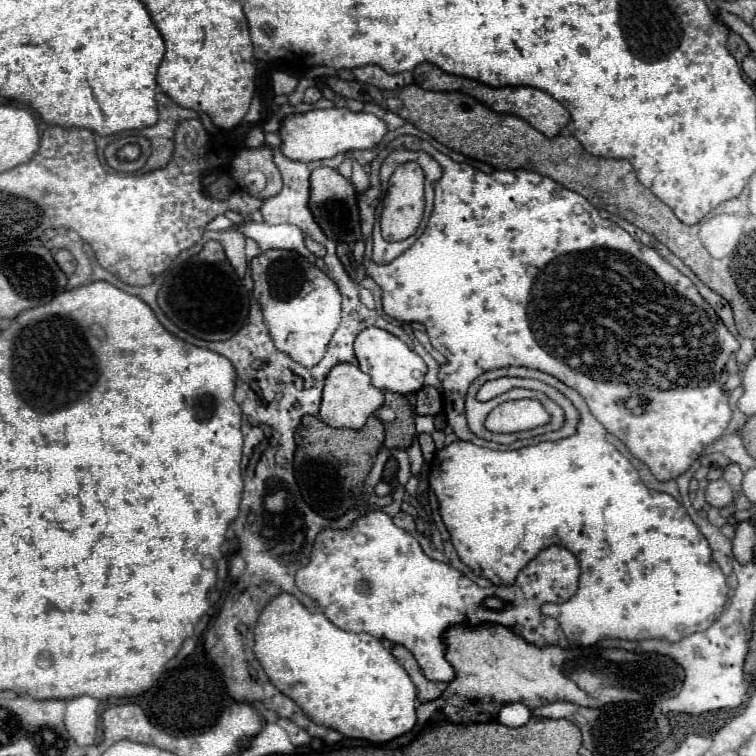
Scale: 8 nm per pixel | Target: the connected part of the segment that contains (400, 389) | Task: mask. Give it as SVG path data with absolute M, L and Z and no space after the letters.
M367 327L357 335L355 339L355 357L359 361L359 369L367 373L373 381L373 385L381 391L393 391L401 395L417 393L423 387L423 379L427 373L425 361L407 347L399 337L391 335L389 331L383 331L379 327Z

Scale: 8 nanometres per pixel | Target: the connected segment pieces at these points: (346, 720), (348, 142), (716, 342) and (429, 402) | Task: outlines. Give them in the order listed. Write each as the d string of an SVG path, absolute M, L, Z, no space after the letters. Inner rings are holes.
M277 595L263 609L255 627L253 653L265 669L269 681L281 693L291 697L305 715L309 715L317 725L333 727L346 738L385 743L411 731L417 721L415 685L397 659L393 659L391 651L367 633L351 633L335 627L323 613L307 611L293 595Z
M331 107L331 109L313 109L301 115L291 115L281 125L281 139L283 151L289 159L301 161L315 161L333 157L337 153L353 151L353 149L373 149L381 143L383 135L387 133L387 123L373 113L365 111L349 111L345 107Z
M401 135L395 141L391 141L387 147L383 147L379 151L379 155L373 159L371 163L371 189L365 191L363 195L359 195L359 211L361 211L361 229L363 229L363 241L367 245L365 249L365 269L367 275L379 285L383 291L383 311L403 323L423 323L427 329L427 335L431 339L431 345L447 357L447 365L441 367L441 383L443 383L443 409L447 415L447 421L451 425L451 429L455 431L455 435L463 441L471 441L475 445L481 447L489 447L489 449L519 449L525 445L525 441L517 441L509 447L503 447L499 443L487 443L485 439L479 439L477 435L473 435L467 427L467 419L465 419L465 395L467 389L471 385L473 379L477 379L481 373L489 371L489 369L497 369L497 367L507 367L507 365L525 365L531 369L539 369L545 371L549 375L557 375L557 379L561 379L563 383L569 383L569 387L573 387L575 391L581 391L581 395L585 395L585 401L593 413L593 417L611 433L617 435L627 449L639 459L643 461L651 473L659 479L659 481L669 481L669 479L677 479L681 473L685 473L693 461L703 453L703 449L707 445L711 445L715 439L719 439L729 421L731 421L731 407L727 403L727 395L723 393L721 385L719 385L719 375L725 367L725 363L729 361L731 353L735 353L739 349L739 341L731 335L731 331L723 325L723 321L719 319L719 315L713 311L713 307L699 295L697 287L691 283L689 277L685 277L683 273L679 273L669 261L665 261L659 253L655 253L655 249L637 243L625 229L621 229L615 221L611 219L603 219L599 215L599 211L579 193L557 185L557 193L555 193L555 181L549 177L543 177L535 171L525 171L525 169L517 169L517 171L493 171L493 173L483 173L475 167L471 167L469 163L457 163L451 157L443 155L441 151L437 151L433 145L429 145L427 141L417 139L415 135ZM395 149L421 149L425 153L429 153L443 169L443 177L439 181L435 181L433 189L435 189L435 207L433 213L427 221L425 231L421 233L421 237L399 257L395 257L393 261L379 265L371 259L371 231L373 231L373 221L375 221L375 207L377 207L377 197L381 197L381 183L379 183L379 167L383 163L383 159L395 151ZM575 205L581 205L583 211L575 213Z
M425 387L423 389L427 399L419 399L415 403L415 413L417 415L437 415L441 413L441 393L433 387Z

